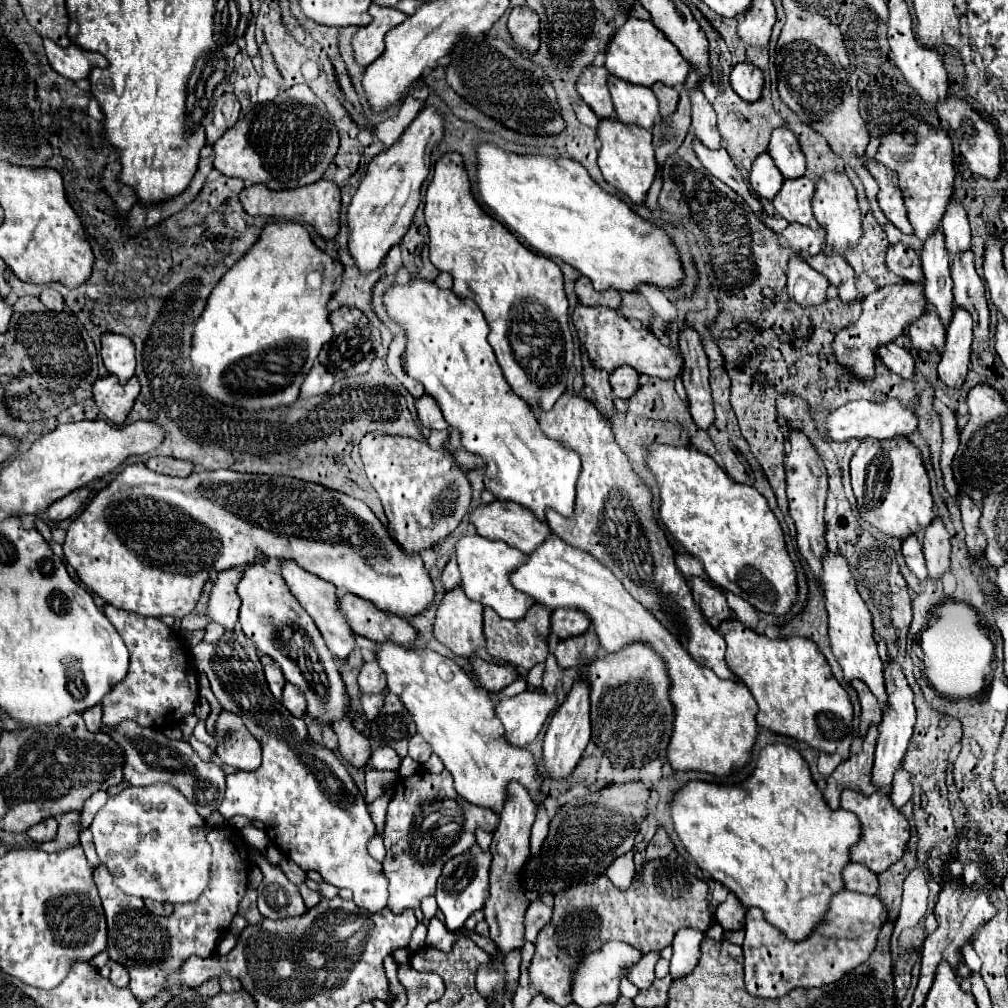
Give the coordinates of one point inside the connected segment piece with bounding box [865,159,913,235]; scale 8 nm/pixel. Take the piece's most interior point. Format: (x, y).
(890, 200)

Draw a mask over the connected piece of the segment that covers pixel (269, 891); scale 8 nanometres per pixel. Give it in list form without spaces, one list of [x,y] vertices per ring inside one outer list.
[[[265,855],[257,859],[259,869],[263,871],[263,881],[257,887],[257,905],[263,917],[269,919],[287,919],[299,917],[307,911],[299,889],[285,877],[279,867],[273,867]]]

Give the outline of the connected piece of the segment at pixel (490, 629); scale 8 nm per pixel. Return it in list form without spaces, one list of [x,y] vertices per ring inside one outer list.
[[[533,605],[529,609],[529,613],[519,619],[519,621],[507,621],[501,619],[495,611],[491,611],[489,607],[485,607],[483,613],[483,635],[485,635],[485,645],[487,645],[487,653],[503,663],[511,663],[517,665],[521,669],[531,669],[537,663],[543,663],[549,655],[549,633],[551,633],[551,611],[543,609],[543,605]]]

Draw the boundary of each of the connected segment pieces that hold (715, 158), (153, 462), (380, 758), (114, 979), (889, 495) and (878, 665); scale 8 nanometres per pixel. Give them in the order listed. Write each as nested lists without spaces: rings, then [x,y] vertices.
[[[699,139],[693,141],[693,151],[697,153],[699,161],[703,163],[703,167],[715,175],[717,179],[721,179],[725,185],[729,185],[735,193],[739,193],[747,203],[749,207],[753,209],[753,213],[757,213],[757,217],[763,217],[763,207],[759,203],[759,199],[755,197],[755,193],[751,193],[751,189],[747,187],[747,183],[743,181],[739,169],[735,167],[735,163],[731,161],[731,157],[727,155],[725,149],[719,149],[719,151],[711,151],[707,149],[703,143],[699,143]]]
[[[149,457],[147,467],[151,471],[171,475],[171,477],[187,477],[193,473],[191,461],[181,461],[181,459],[173,459],[173,457]]]
[[[379,747],[379,749],[375,749],[373,753],[371,753],[371,759],[369,759],[369,763],[367,763],[367,767],[371,767],[371,769],[387,769],[387,771],[399,771],[399,767],[401,767],[401,759],[399,759],[399,755],[397,755],[397,751],[395,749],[391,749],[391,747]]]
[[[111,961],[111,977],[109,979],[115,987],[127,987],[129,985],[127,969],[123,969],[123,965],[119,965],[117,961]]]
[[[893,437],[891,441],[861,439],[859,449],[851,457],[851,485],[857,497],[859,513],[879,531],[891,537],[907,537],[903,541],[903,557],[909,569],[919,577],[927,577],[927,565],[923,557],[923,545],[917,533],[929,527],[933,521],[933,497],[929,489],[929,477],[923,465],[919,449],[909,443],[907,437]]]
[[[827,549],[823,559],[823,573],[821,583],[825,589],[825,605],[829,611],[829,639],[831,649],[839,665],[843,667],[845,679],[851,681],[853,677],[861,679],[869,685],[871,693],[879,699],[881,705],[887,703],[887,693],[883,685],[883,661],[877,653],[877,643],[873,639],[873,625],[871,625],[871,611],[867,609],[865,601],[857,591],[857,583],[849,571],[847,559],[841,553],[831,553]]]

